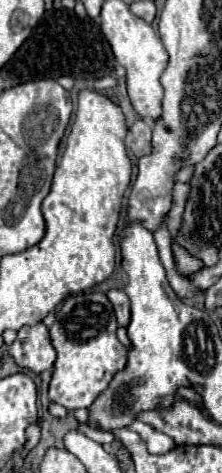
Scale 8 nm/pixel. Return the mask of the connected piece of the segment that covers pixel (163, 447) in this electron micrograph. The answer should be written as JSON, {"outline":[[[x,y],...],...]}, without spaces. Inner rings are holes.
{"outline":[[[134,421],[134,423],[130,425],[130,429],[136,431],[136,433],[140,433],[140,437],[146,441],[150,453],[168,453],[170,449],[174,449],[174,441],[172,441],[168,435],[156,431],[156,429],[154,429],[152,425],[148,425],[148,423]]]}

